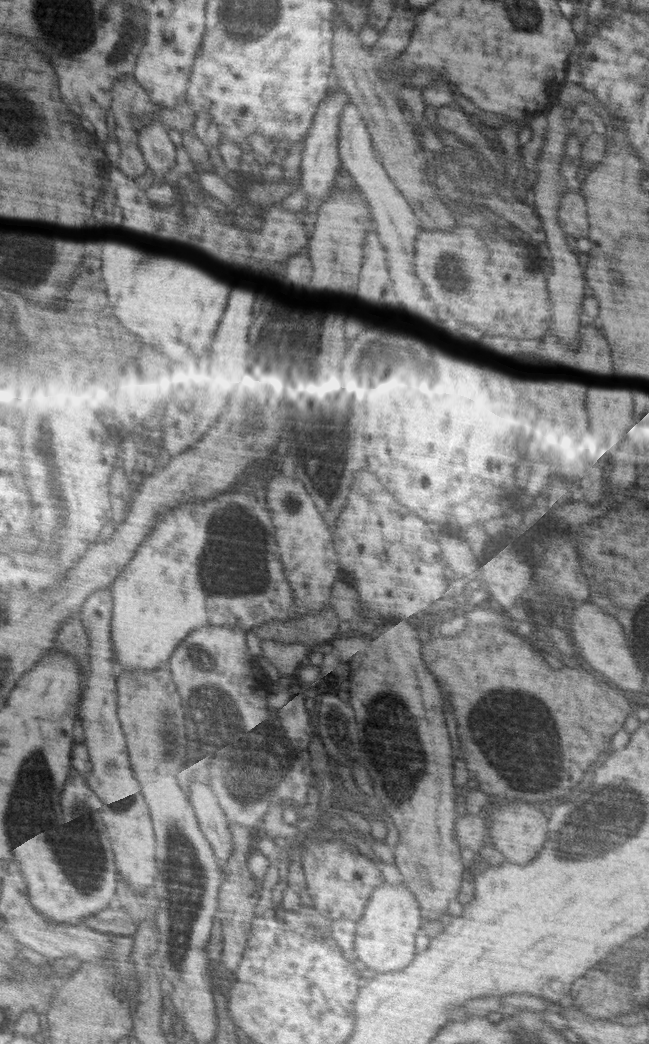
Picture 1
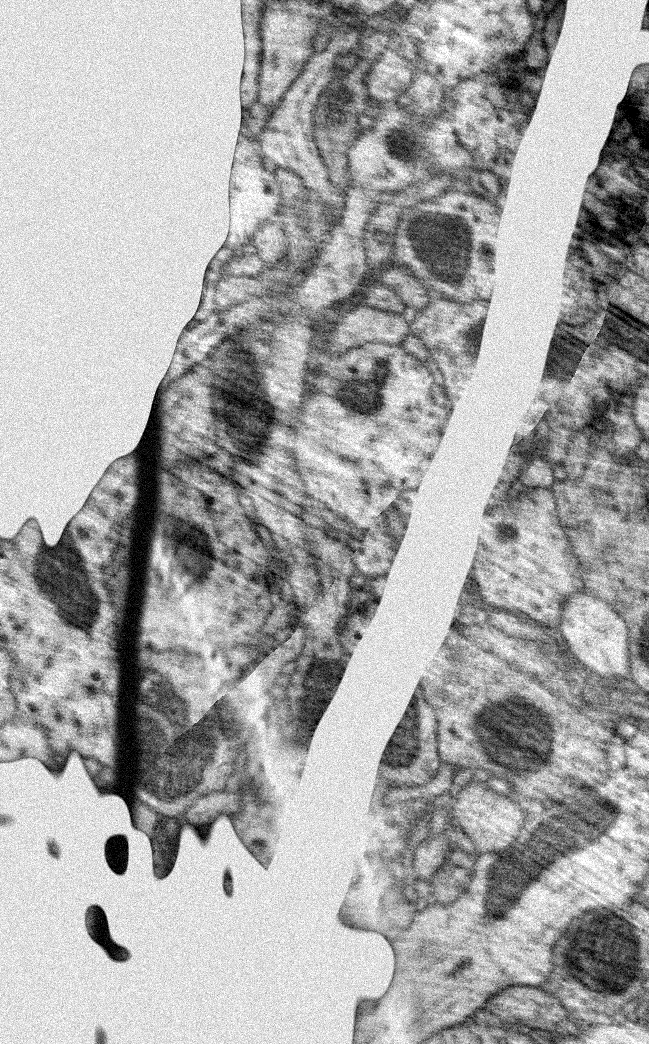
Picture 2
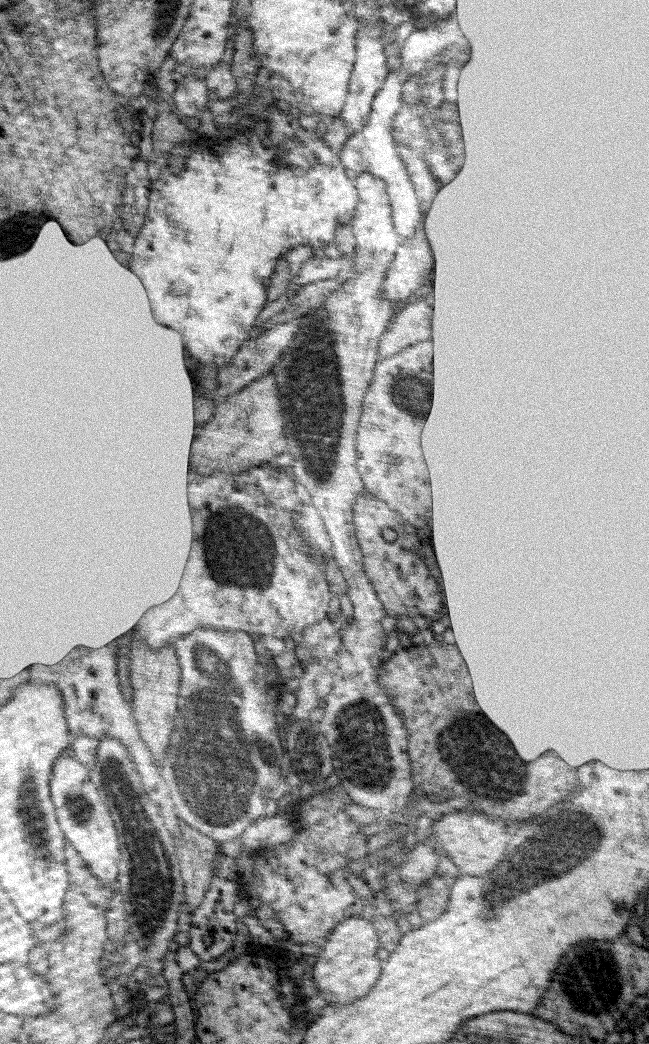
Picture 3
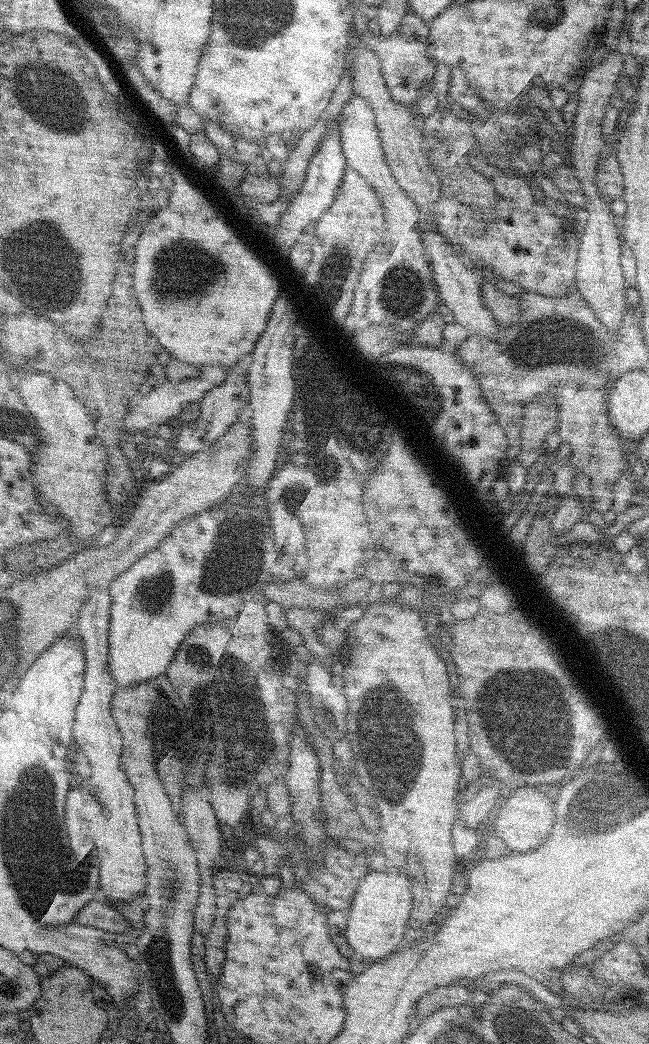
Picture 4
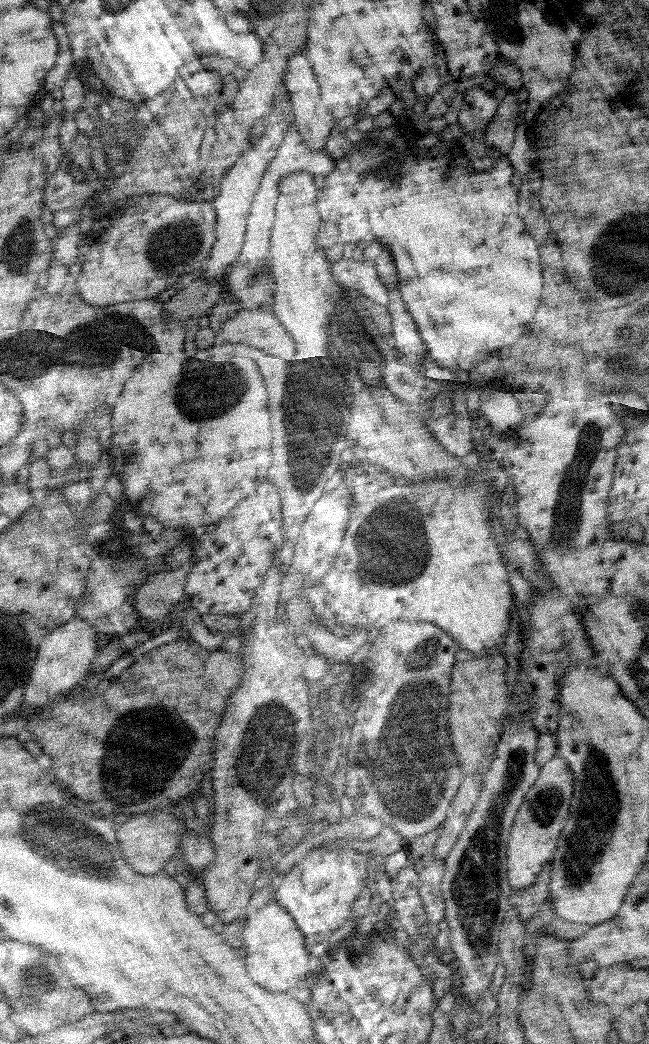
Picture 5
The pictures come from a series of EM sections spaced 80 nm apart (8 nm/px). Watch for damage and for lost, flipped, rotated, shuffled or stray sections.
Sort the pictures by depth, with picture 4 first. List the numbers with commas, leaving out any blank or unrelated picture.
4, 1, 5, 3, 2

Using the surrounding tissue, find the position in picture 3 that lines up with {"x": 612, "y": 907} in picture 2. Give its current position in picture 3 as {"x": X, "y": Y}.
{"x": 597, "y": 931}

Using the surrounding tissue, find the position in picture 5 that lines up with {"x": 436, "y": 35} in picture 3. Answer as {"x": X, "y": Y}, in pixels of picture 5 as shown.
{"x": 232, "y": 38}

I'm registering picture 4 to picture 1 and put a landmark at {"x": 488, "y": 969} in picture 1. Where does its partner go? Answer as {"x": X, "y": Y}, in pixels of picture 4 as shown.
{"x": 477, "y": 959}

